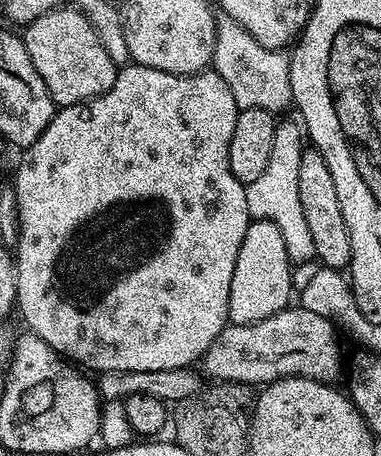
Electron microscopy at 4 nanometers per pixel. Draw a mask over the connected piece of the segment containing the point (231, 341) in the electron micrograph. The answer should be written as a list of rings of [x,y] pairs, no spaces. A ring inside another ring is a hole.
[[[290,306],[254,324],[226,324],[201,357],[199,368],[206,377],[210,376],[210,381],[246,386],[264,386],[288,376],[333,382],[341,372],[341,348],[337,345],[336,331],[329,318],[300,306]]]

